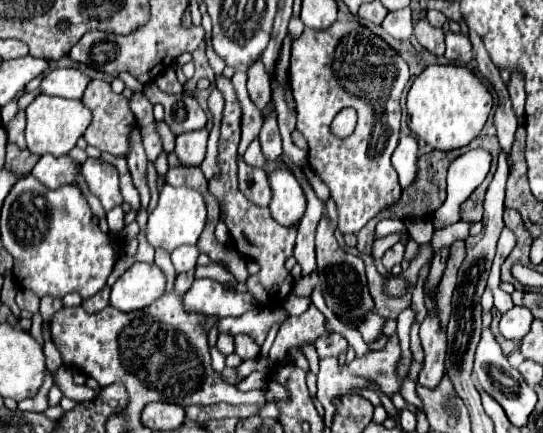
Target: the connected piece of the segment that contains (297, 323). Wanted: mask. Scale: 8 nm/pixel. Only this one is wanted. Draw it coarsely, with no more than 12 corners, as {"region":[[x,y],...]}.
{"region":[[310,306],[282,322],[270,360],[282,360],[290,346],[328,334],[324,314]]}

